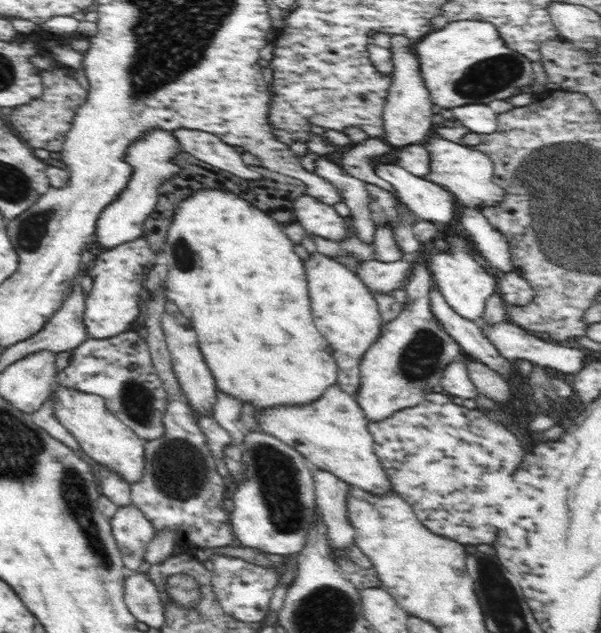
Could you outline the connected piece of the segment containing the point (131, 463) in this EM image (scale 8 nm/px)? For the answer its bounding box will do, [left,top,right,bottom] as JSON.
[52,387,146,507]

